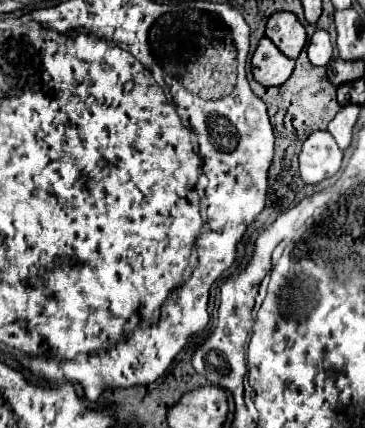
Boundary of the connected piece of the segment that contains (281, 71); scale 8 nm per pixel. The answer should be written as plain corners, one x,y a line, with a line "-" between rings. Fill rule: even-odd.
261,38
253,58
251,58
251,72
261,86
281,86
293,72
295,62
285,58
279,48
269,40

